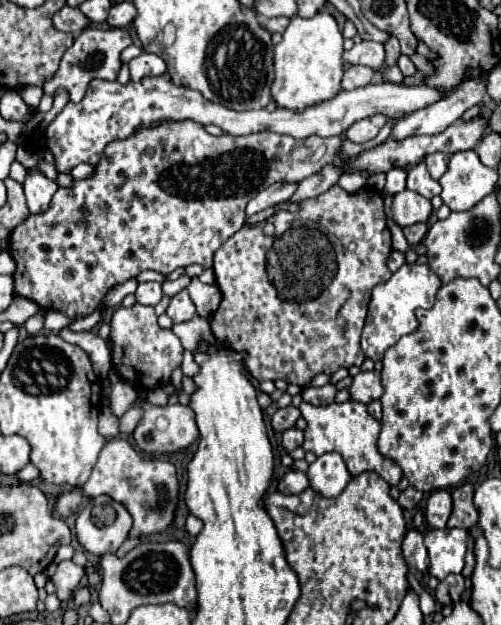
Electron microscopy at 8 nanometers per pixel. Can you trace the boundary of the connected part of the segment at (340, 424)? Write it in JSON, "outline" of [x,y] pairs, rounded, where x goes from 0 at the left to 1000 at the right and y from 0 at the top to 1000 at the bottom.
{"outline":[[[689,642],[689,645],[661,645],[649,651],[601,645],[597,658],[601,658],[601,667],[613,674],[609,706],[601,712],[609,722],[625,722],[629,728],[673,722],[685,731],[685,738],[705,763],[713,763],[729,754],[749,754],[776,776],[796,773],[796,766],[804,763],[796,744],[788,744],[780,734],[764,731],[752,718],[752,699],[760,693],[760,677],[733,661],[733,651],[725,645]]]}

